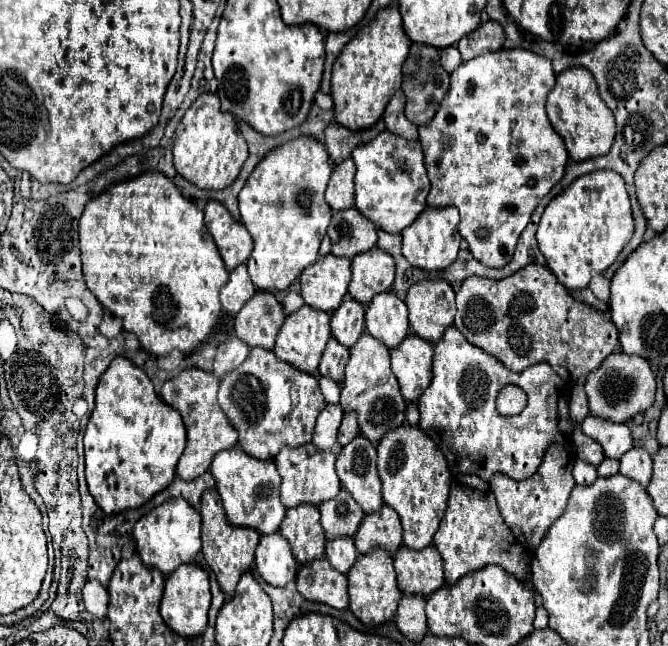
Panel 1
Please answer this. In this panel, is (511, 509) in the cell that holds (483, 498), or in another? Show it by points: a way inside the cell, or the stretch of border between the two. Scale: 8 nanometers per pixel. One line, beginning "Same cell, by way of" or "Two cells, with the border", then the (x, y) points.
Two cells, with the border (489, 482), (490, 489), (496, 496), (500, 513), (506, 525), (526, 551)

